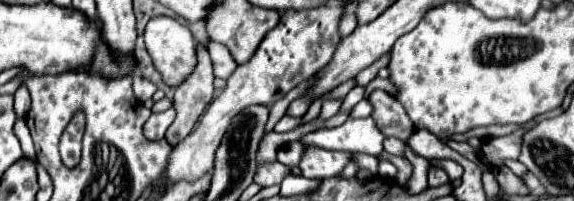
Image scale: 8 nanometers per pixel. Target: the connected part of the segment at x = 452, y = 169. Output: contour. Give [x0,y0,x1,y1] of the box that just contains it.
[429,160,463,180]

